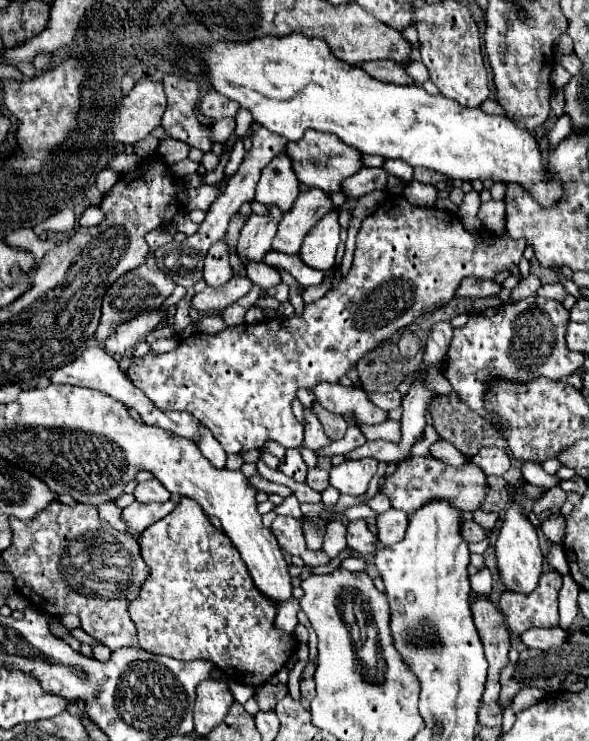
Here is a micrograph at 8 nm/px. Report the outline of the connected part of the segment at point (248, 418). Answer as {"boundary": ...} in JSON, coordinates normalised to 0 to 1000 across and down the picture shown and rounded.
{"boundary":[[[662,265],[649,273],[649,278],[632,289],[625,291],[618,300],[615,300],[615,308],[608,313],[608,321],[604,321],[604,337],[601,337],[601,354],[598,354],[598,362],[594,367],[574,381],[570,389],[564,389],[560,394],[553,394],[550,402],[530,408],[530,410],[520,410],[516,413],[516,421],[513,424],[496,424],[492,429],[452,429],[438,437],[407,437],[407,440],[390,440],[370,451],[346,451],[346,448],[326,448],[319,456],[312,456],[299,472],[292,475],[282,475],[282,478],[265,478],[265,475],[251,475],[248,480],[241,483],[224,483],[221,486],[221,494],[214,497],[214,507],[221,510],[221,516],[238,524],[248,537],[268,551],[268,553],[312,553],[312,556],[323,556],[329,564],[336,564],[350,578],[357,578],[357,583],[363,586],[363,591],[377,599],[380,610],[384,613],[407,613],[407,610],[418,610],[418,607],[445,607],[448,599],[455,594],[465,594],[472,599],[479,599],[482,605],[506,605],[516,594],[516,575],[499,564],[496,559],[496,543],[503,537],[503,529],[509,524],[533,524],[537,518],[543,516],[577,516],[577,510],[584,510],[598,497],[604,497],[608,486],[632,475],[635,470],[642,470],[649,462],[655,462],[659,456],[666,456],[666,451],[679,443],[689,443],[696,440],[706,429],[713,429],[716,424],[727,424],[754,410],[761,410],[764,405],[771,405],[771,397],[781,386],[781,381],[791,375],[791,372],[805,372],[805,375],[839,375],[842,367],[849,364],[866,364],[869,359],[876,359],[886,348],[886,340],[893,335],[893,327],[890,324],[869,324],[866,318],[832,318],[832,329],[822,324],[822,321],[805,321],[788,305],[784,300],[778,297],[778,291],[771,286],[754,286],[754,283],[744,283],[744,281],[713,281],[713,278],[699,278],[689,267],[683,265]]]}

